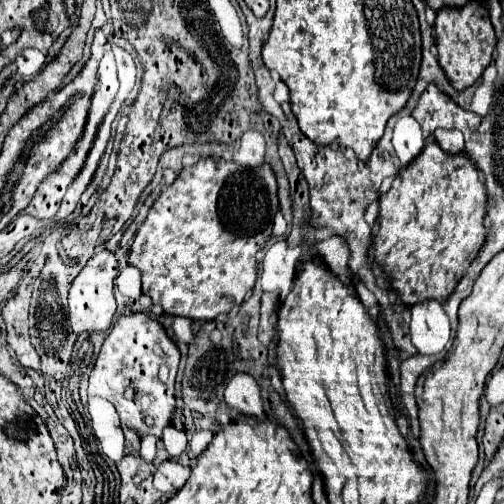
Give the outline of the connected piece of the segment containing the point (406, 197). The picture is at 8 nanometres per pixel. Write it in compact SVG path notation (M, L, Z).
M427 142L419 158L415 158L411 166L399 170L397 178L401 184L395 184L393 178L391 188L379 198L381 228L373 240L375 264L381 264L393 278L393 290L407 306L425 300L445 302L453 294L457 282L465 274L465 268L471 264L477 250L485 242L487 232L483 218L487 212L487 188L483 186L483 182L479 182L479 170L465 152L449 154L441 150L437 142Z

